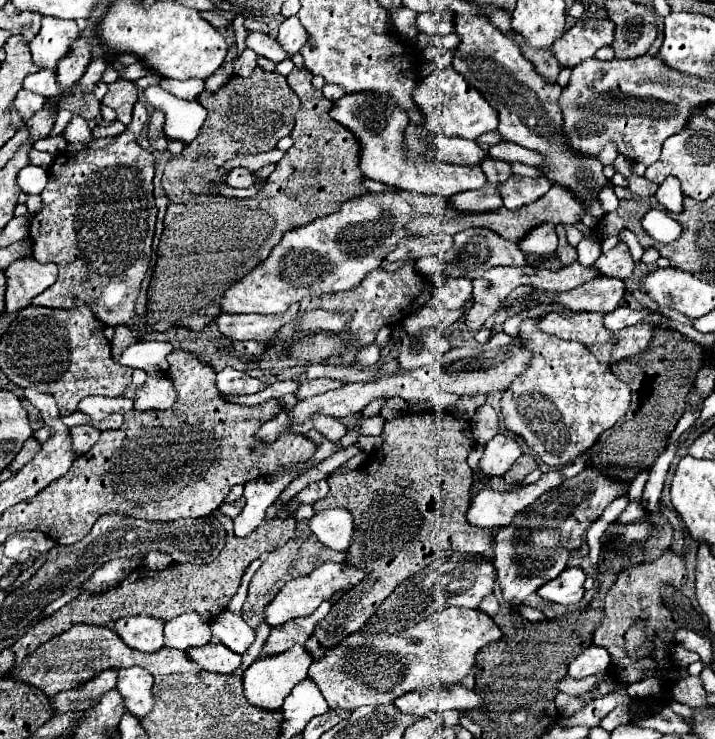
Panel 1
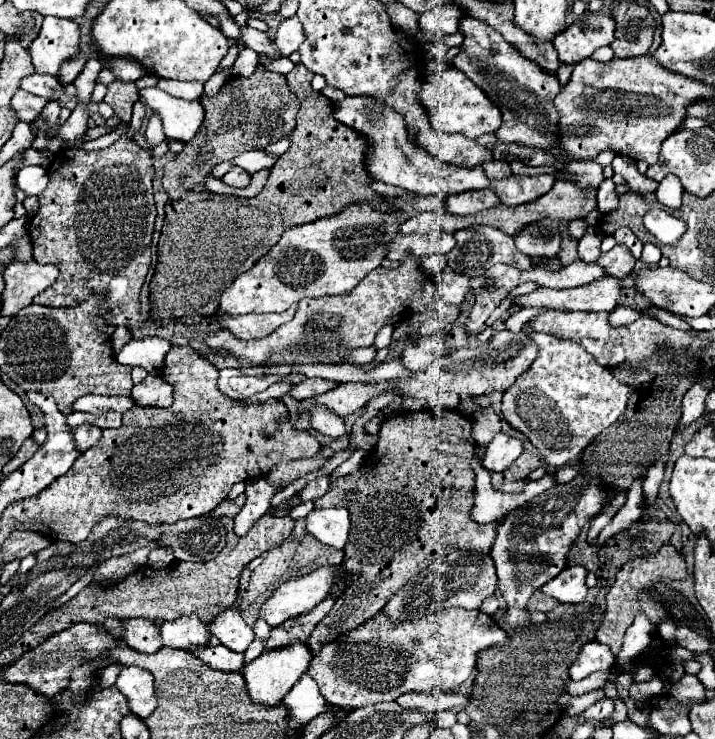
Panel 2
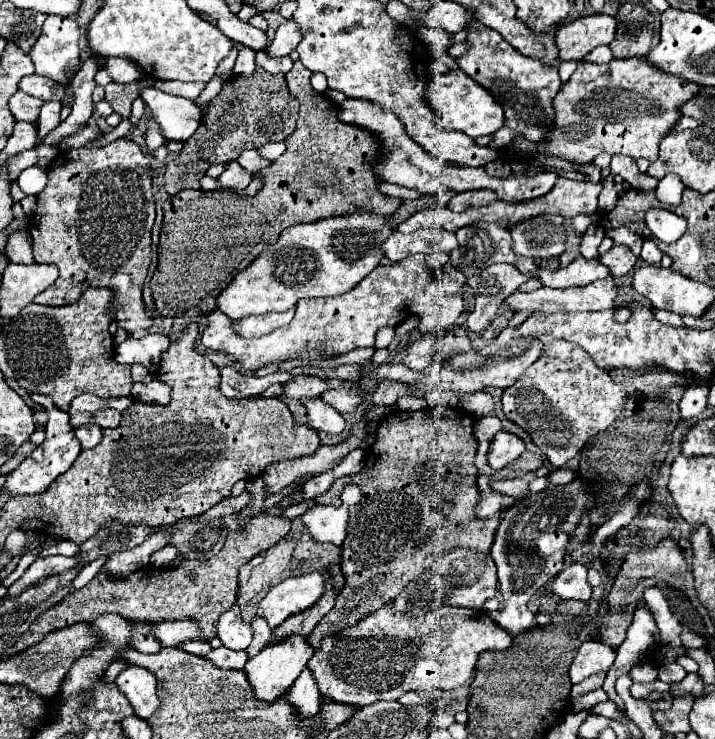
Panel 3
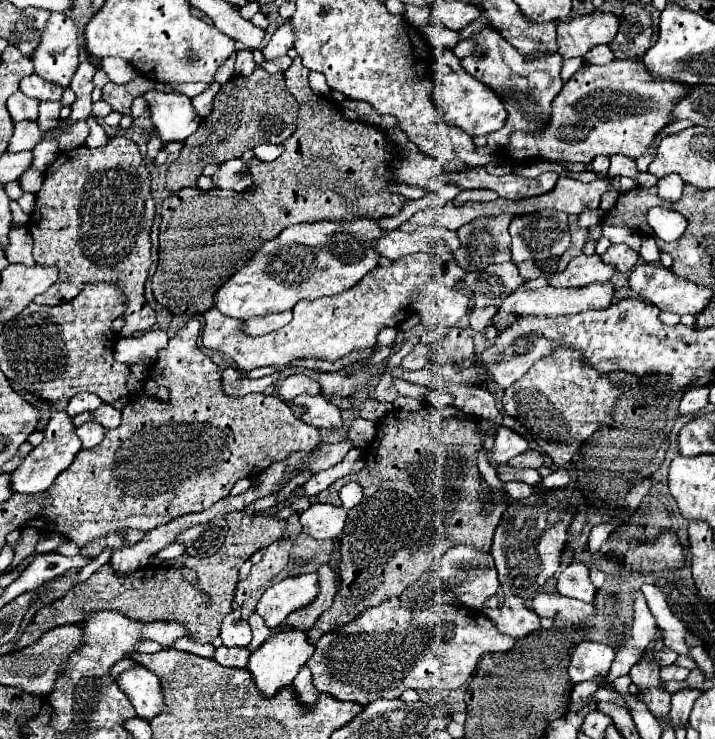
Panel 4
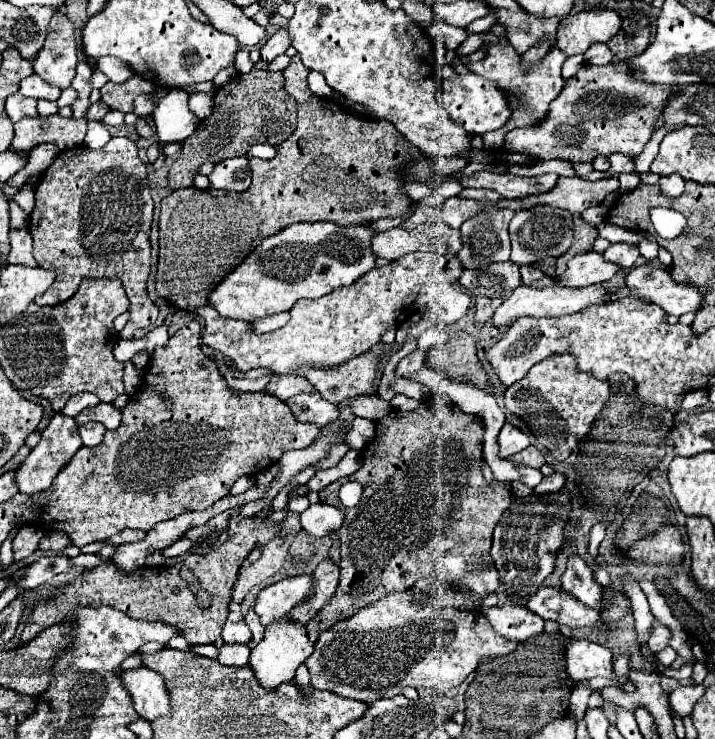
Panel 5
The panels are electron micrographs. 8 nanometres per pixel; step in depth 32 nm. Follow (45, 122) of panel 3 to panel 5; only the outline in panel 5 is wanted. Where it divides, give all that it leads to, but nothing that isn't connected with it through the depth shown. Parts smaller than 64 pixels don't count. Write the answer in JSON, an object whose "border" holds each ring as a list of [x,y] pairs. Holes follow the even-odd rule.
{"border":[[[39,99],[37,101],[37,110],[39,116],[42,116],[42,118],[59,113],[59,108],[55,101],[48,101],[44,99]]]}

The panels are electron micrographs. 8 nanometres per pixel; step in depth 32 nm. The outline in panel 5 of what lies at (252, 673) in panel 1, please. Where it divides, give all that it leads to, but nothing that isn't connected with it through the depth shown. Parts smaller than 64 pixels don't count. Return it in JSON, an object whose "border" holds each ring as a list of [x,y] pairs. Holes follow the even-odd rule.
{"border":[[[282,616],[276,622],[266,626],[264,638],[252,648],[248,664],[252,666],[256,678],[260,680],[260,684],[264,684],[264,688],[276,688],[276,684],[282,684],[294,678],[296,668],[312,654],[312,648],[314,648],[314,642],[308,638],[306,626],[292,620],[290,616]]]}

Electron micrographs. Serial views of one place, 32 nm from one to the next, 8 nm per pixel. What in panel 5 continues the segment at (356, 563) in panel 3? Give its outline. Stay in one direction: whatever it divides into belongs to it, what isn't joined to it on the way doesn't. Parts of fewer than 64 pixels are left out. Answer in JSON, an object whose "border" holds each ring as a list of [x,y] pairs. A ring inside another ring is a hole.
{"border":[[[432,398],[420,402],[420,406],[416,410],[410,410],[410,412],[400,412],[400,410],[392,410],[380,424],[376,422],[376,436],[372,440],[372,444],[368,444],[364,450],[362,450],[362,466],[358,472],[354,472],[352,476],[348,476],[346,480],[338,480],[338,482],[332,482],[328,488],[322,488],[320,490],[320,502],[324,504],[332,504],[340,510],[344,510],[344,522],[342,526],[338,528],[338,538],[340,538],[340,582],[338,582],[338,588],[336,588],[336,594],[330,598],[330,602],[308,622],[306,630],[308,630],[308,636],[310,640],[316,640],[316,636],[332,626],[336,620],[344,620],[352,614],[356,614],[360,608],[364,608],[366,604],[370,602],[376,602],[380,596],[386,596],[388,592],[392,590],[406,590],[406,588],[412,588],[412,584],[416,580],[422,578],[424,572],[432,572],[434,570],[434,564],[444,558],[444,554],[450,550],[450,548],[456,548],[456,546],[470,546],[478,552],[490,552],[490,544],[492,544],[492,530],[496,526],[496,522],[500,520],[502,512],[512,504],[512,490],[510,490],[510,482],[488,482],[482,474],[482,438],[484,438],[484,422],[480,416],[476,414],[466,414],[462,408],[459,408],[454,402],[448,402],[446,406],[440,406],[436,404]],[[348,480],[354,480],[354,482],[360,482],[362,488],[364,488],[364,494],[362,494],[362,500],[356,508],[346,508],[340,498],[338,498],[338,486],[348,482]]]}

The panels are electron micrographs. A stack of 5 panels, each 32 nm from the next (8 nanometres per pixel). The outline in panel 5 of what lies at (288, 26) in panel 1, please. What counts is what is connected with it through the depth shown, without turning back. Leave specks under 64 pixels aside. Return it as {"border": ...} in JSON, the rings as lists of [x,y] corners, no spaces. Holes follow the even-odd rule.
{"border":[[[280,28],[274,36],[270,36],[270,38],[266,40],[264,46],[260,46],[260,56],[262,56],[264,62],[272,62],[276,56],[284,54],[288,46],[290,46],[288,32],[286,32],[286,28]]]}

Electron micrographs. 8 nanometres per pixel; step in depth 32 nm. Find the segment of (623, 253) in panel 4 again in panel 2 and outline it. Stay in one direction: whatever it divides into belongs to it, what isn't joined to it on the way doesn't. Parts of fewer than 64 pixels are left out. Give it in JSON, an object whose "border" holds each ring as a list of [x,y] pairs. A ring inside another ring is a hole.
{"border":[[[616,244],[610,252],[606,252],[598,258],[598,264],[602,268],[606,268],[608,276],[624,278],[632,272],[632,268],[636,264],[636,258],[632,256],[632,252],[624,244]]]}

